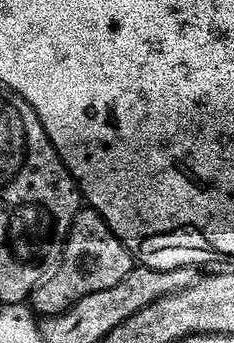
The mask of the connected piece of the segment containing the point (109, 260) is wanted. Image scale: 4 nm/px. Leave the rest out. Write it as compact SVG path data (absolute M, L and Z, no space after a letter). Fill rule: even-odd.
M85 206L78 211L69 228L69 239L55 267L34 288L31 295L33 311L42 317L66 312L73 303L95 290L107 290L115 282L123 282L135 261L124 242L107 226L105 219L94 208Z

